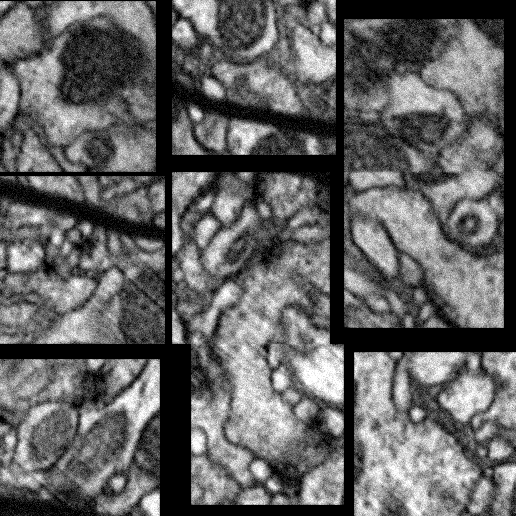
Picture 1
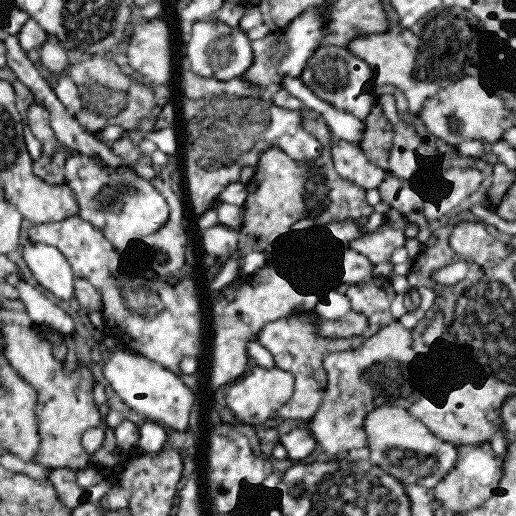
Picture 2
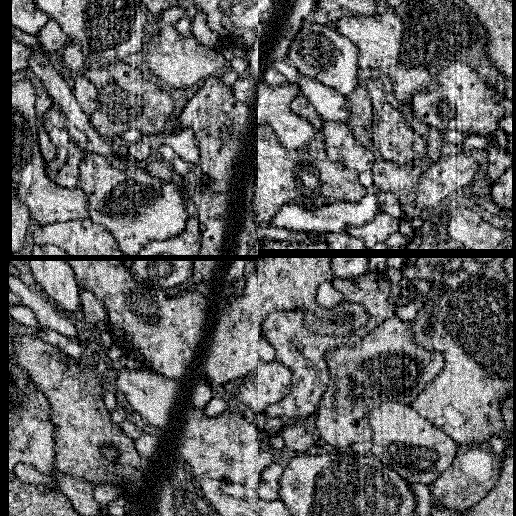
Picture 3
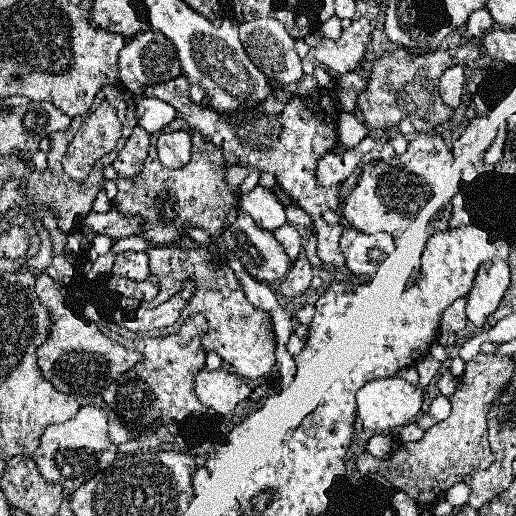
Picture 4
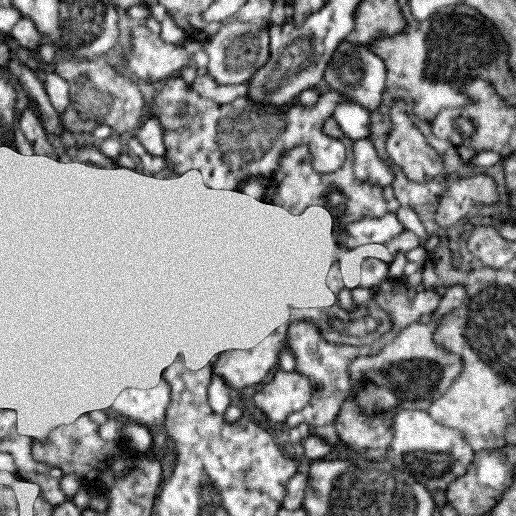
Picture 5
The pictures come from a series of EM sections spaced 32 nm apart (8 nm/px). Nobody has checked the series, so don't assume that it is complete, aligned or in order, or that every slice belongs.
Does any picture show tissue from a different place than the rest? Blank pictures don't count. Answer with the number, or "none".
none

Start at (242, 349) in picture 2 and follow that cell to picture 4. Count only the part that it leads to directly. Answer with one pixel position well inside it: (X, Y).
(243, 337)

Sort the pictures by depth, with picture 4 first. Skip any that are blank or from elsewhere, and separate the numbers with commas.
4, 1, 5, 3, 2

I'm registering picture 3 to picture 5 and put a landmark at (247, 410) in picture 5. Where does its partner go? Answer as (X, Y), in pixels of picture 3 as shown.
(232, 403)

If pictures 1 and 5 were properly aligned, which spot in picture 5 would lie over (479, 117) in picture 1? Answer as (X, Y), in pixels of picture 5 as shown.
(488, 454)

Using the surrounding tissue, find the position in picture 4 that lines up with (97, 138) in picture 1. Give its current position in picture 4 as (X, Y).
(39, 108)

